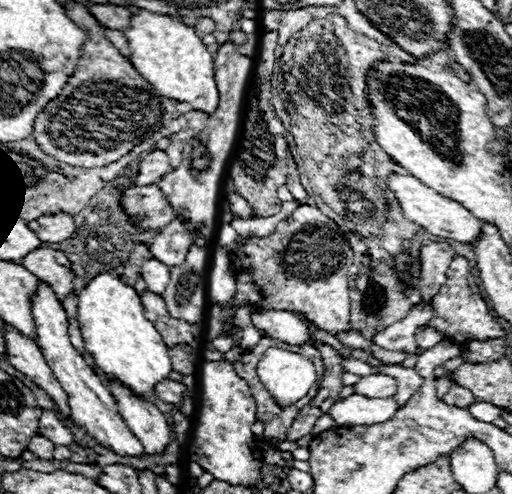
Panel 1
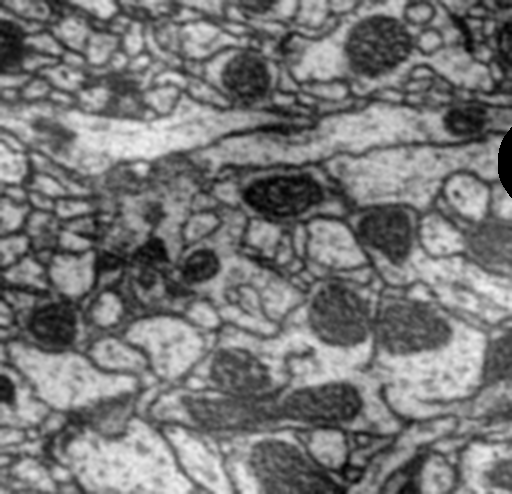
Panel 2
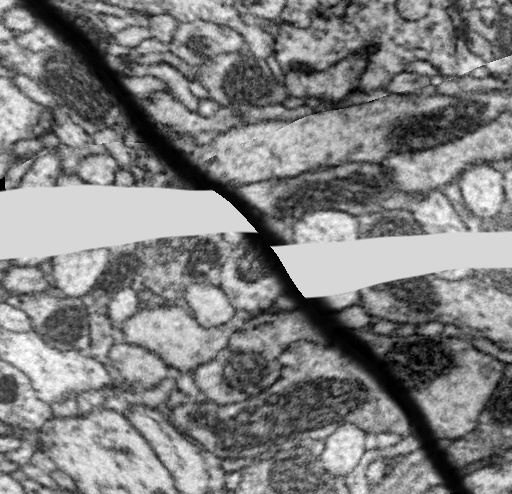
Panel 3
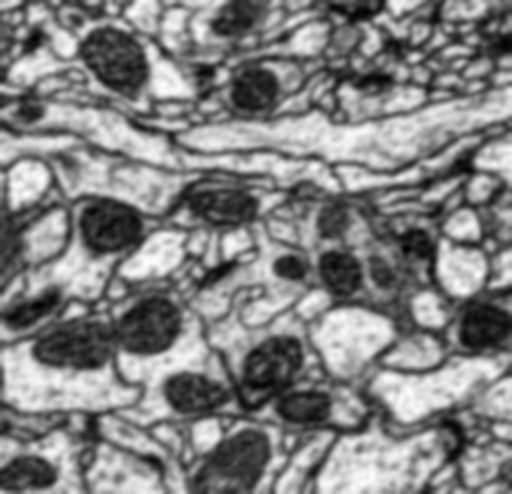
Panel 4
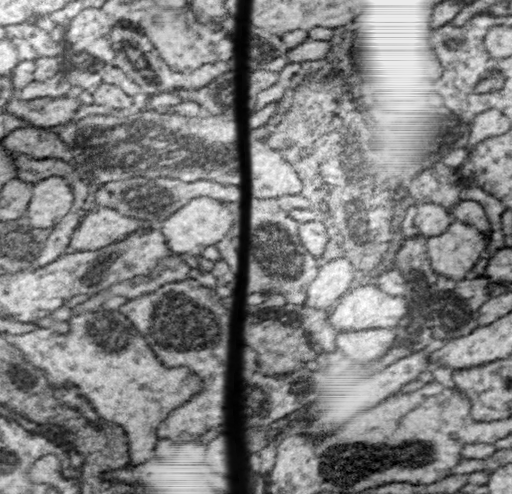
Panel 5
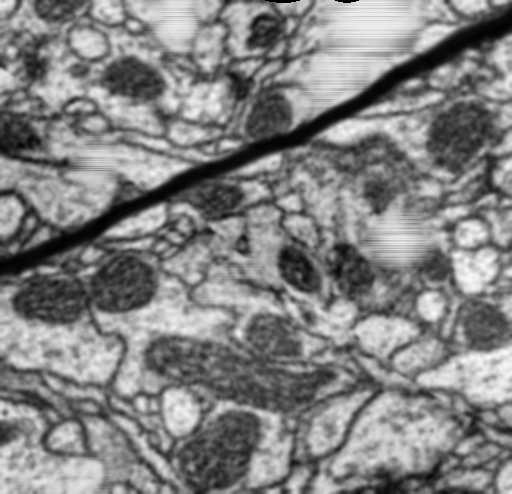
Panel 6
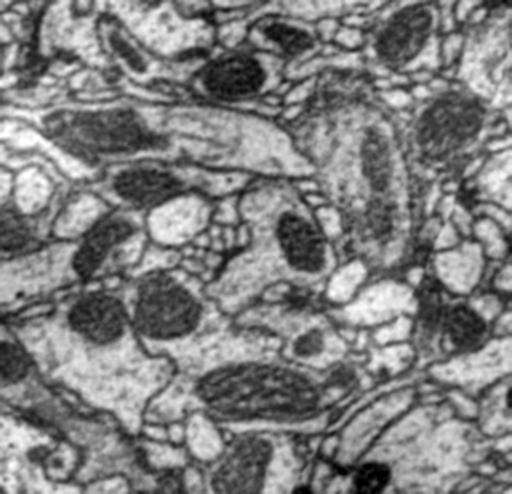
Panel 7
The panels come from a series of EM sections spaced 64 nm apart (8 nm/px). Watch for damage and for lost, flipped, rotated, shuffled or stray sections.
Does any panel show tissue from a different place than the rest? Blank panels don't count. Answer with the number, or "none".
1

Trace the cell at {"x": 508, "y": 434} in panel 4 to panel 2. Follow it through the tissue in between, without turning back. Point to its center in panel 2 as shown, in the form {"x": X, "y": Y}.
{"x": 2, "y": 436}

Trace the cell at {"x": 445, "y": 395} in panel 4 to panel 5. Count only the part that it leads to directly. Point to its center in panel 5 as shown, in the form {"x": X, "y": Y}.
{"x": 487, "y": 343}

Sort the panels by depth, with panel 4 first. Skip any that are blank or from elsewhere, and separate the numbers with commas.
4, 2, 6, 3, 7, 5

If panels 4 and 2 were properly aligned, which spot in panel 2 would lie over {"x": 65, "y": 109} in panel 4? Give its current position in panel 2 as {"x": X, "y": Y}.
{"x": 431, "y": 114}

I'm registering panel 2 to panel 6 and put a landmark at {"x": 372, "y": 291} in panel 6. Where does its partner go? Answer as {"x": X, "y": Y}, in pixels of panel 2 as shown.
{"x": 164, "y": 288}

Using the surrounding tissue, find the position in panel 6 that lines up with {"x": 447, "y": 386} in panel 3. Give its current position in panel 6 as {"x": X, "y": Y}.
{"x": 27, "y": 321}

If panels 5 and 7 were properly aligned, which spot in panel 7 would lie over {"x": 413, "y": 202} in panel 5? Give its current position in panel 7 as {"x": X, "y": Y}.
{"x": 435, "y": 190}

